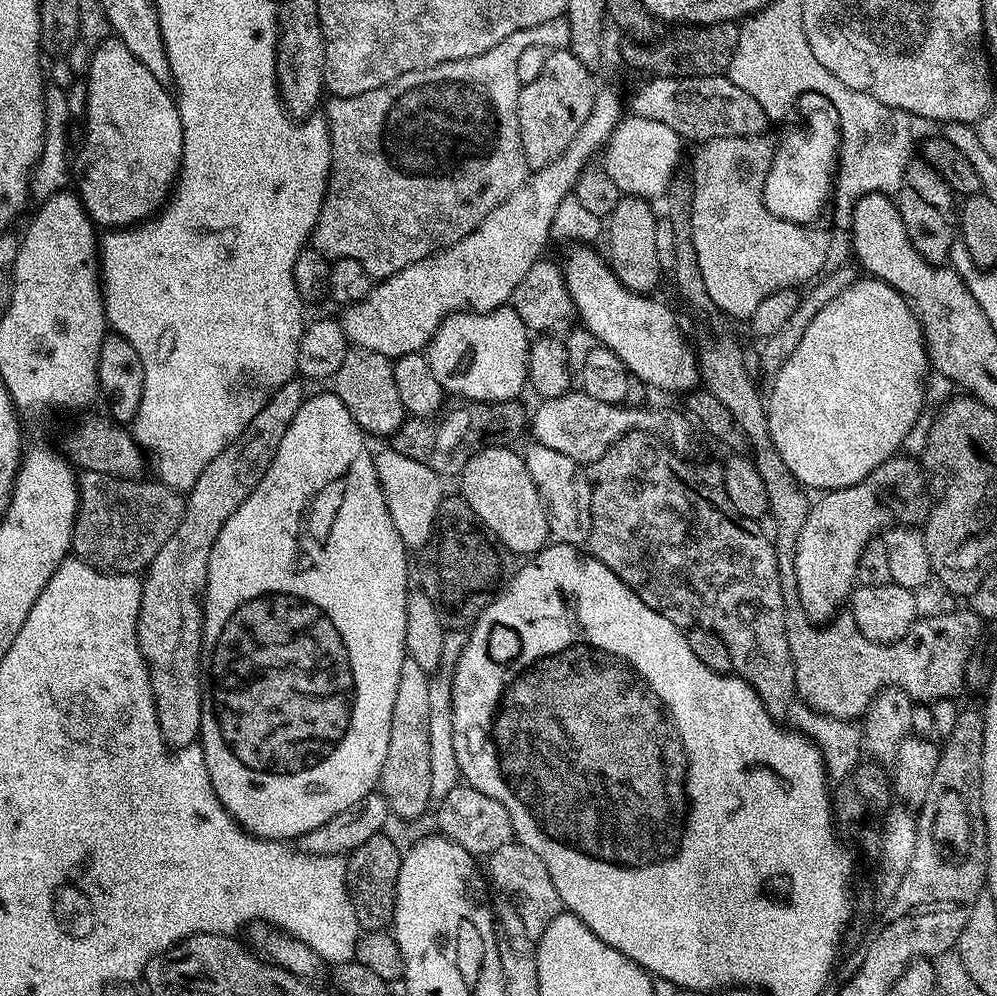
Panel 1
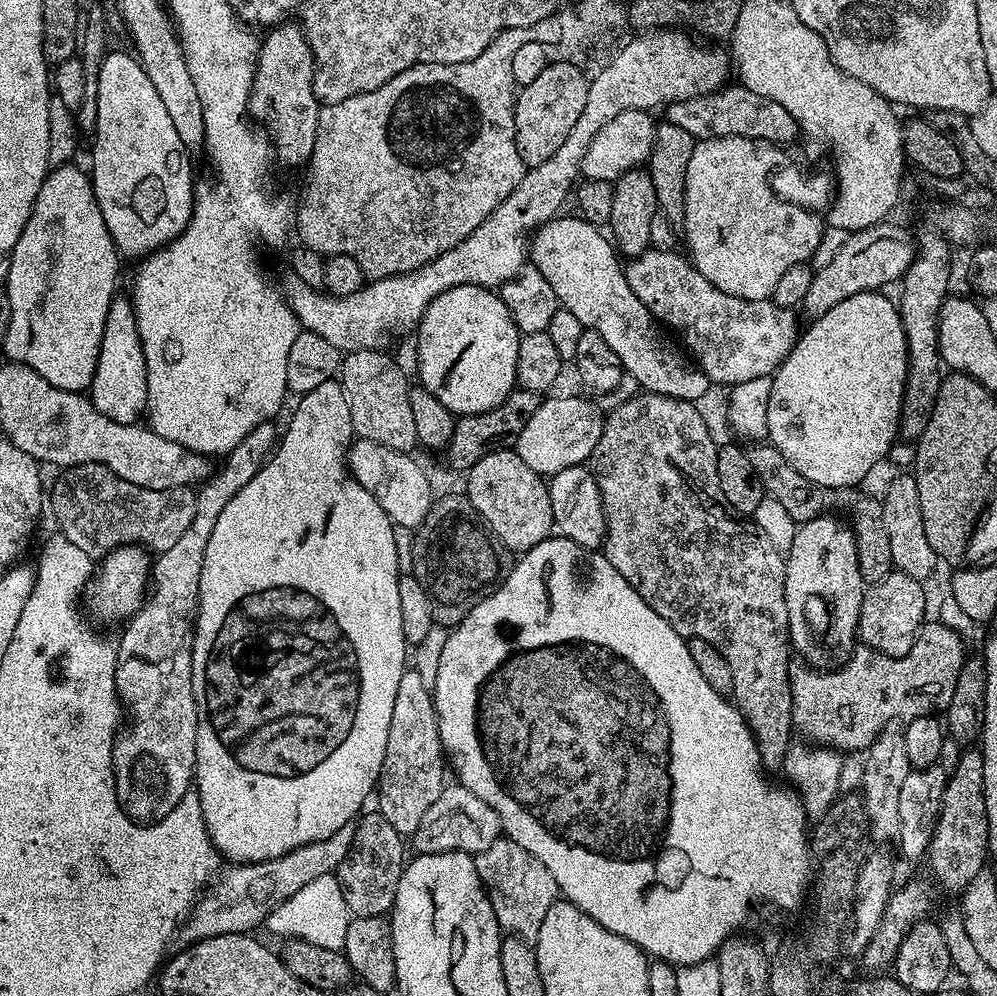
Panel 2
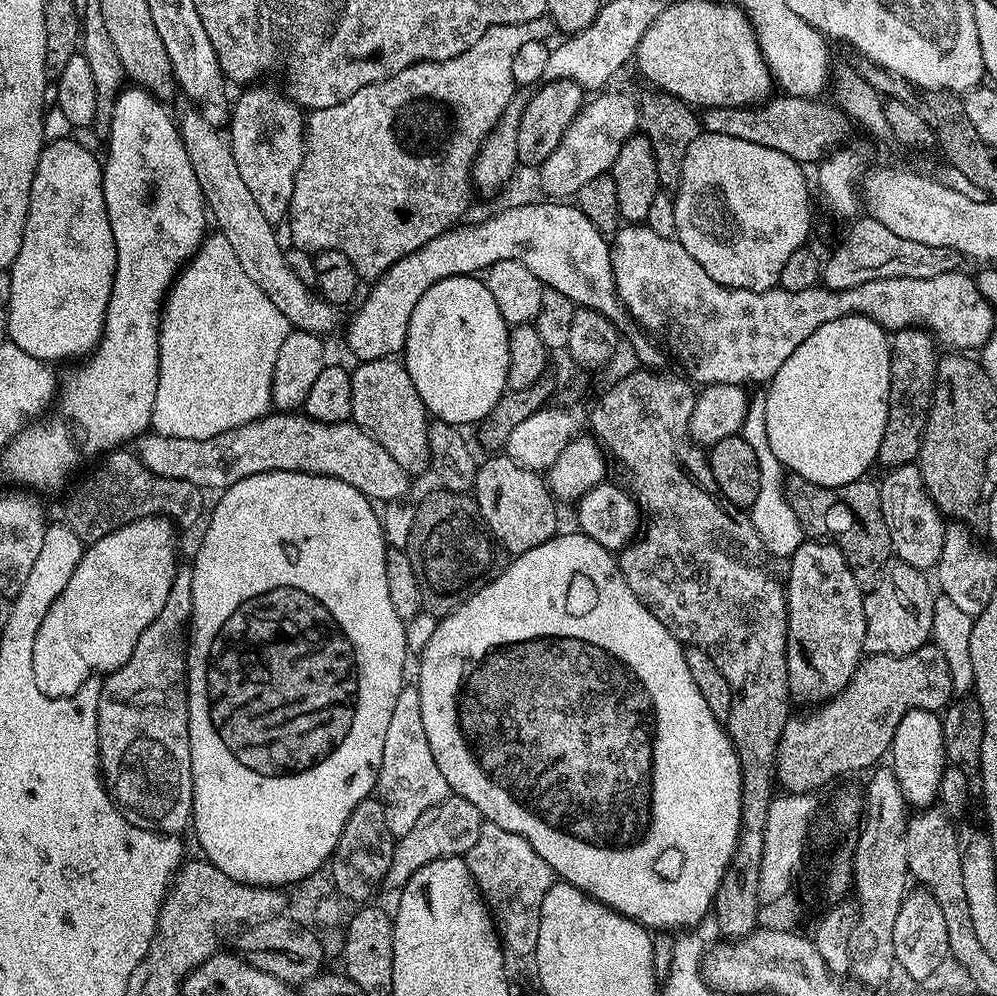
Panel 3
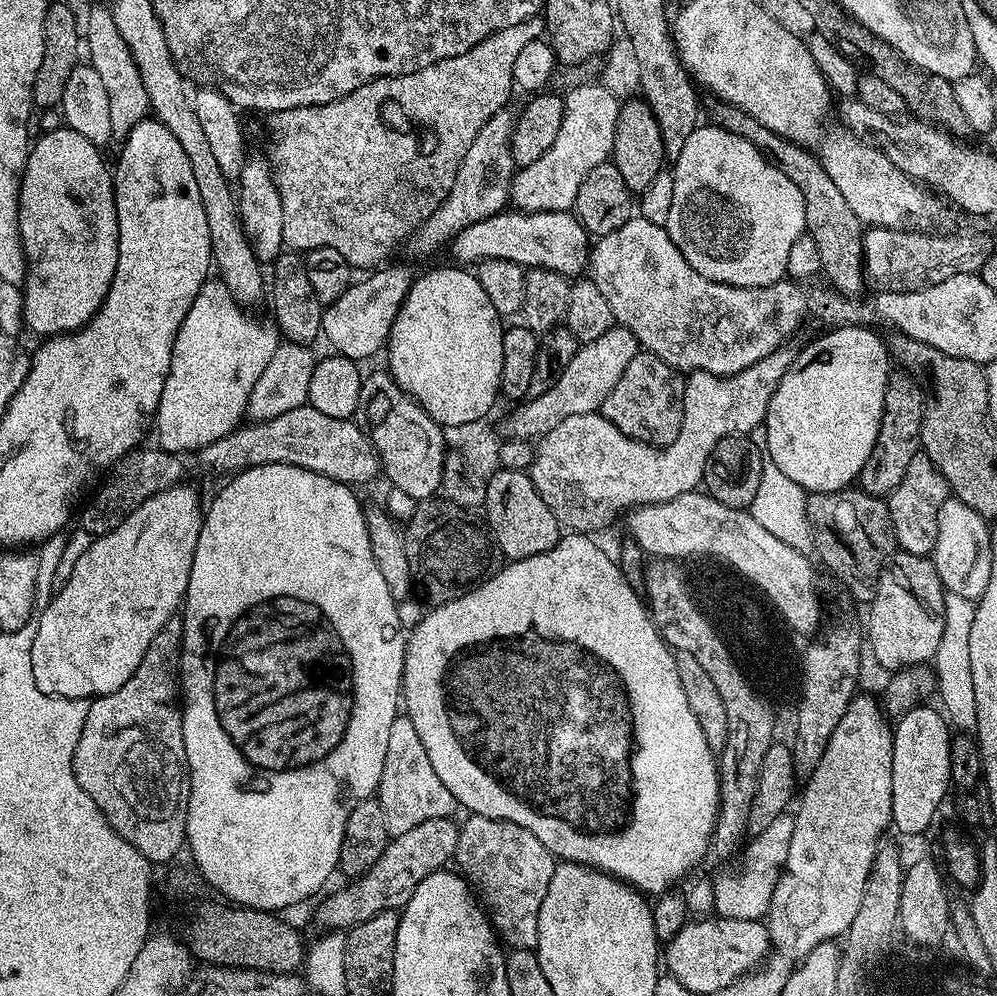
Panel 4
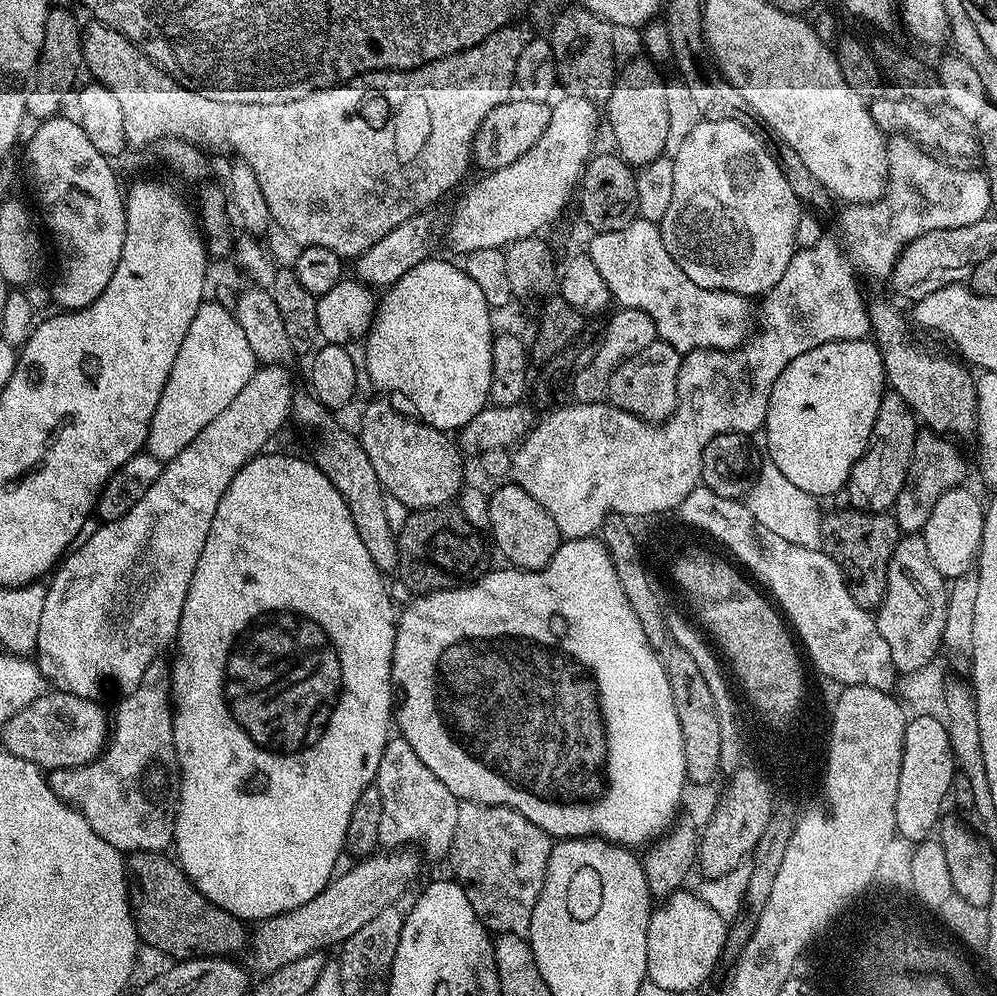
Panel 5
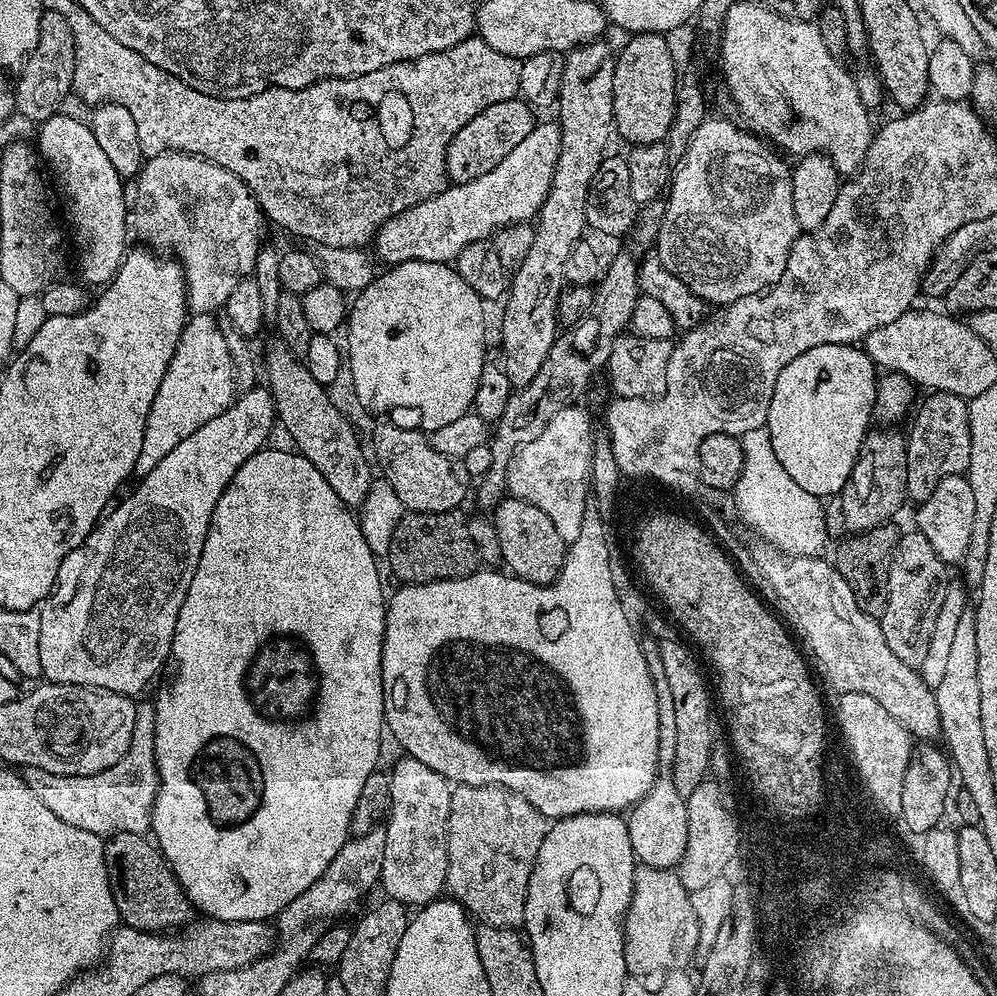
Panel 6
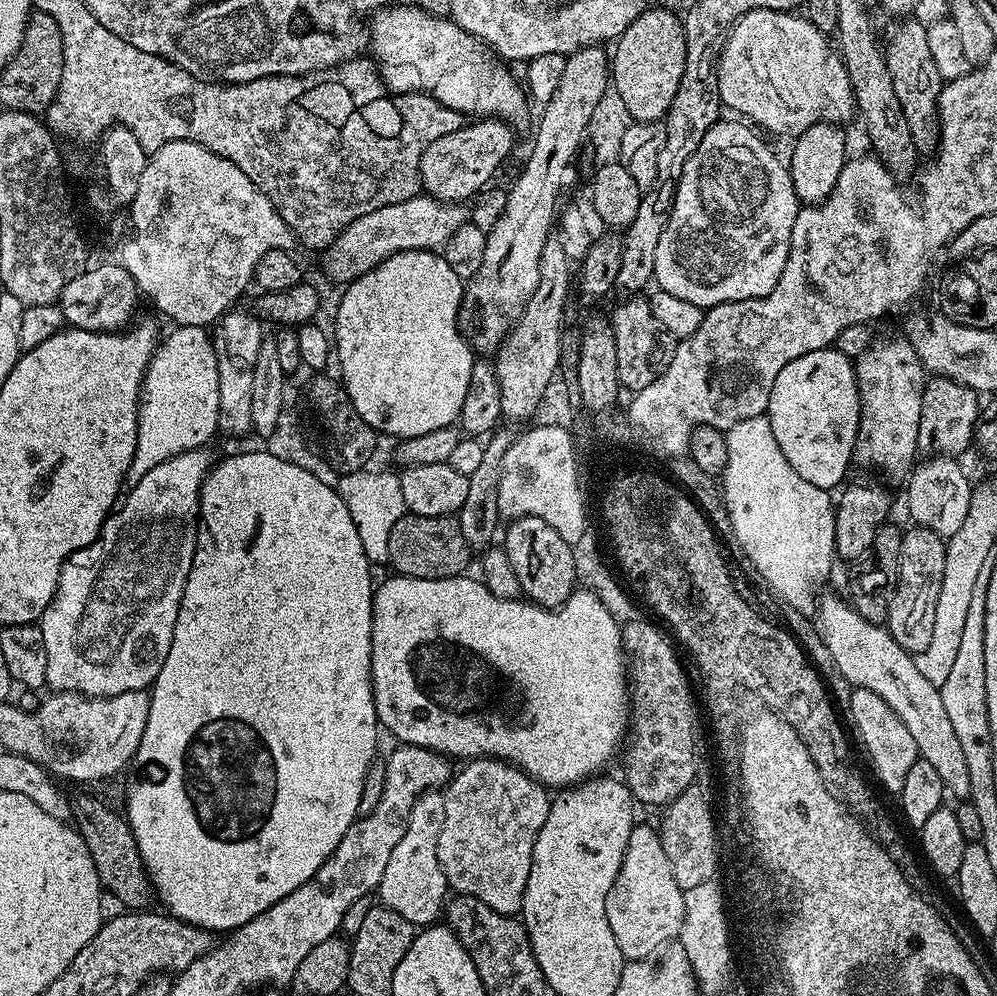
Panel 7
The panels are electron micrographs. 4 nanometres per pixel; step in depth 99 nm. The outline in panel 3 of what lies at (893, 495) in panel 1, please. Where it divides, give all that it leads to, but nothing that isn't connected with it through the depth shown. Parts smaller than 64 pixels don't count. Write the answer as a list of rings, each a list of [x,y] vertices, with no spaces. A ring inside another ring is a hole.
[[[808,538],[800,544],[798,550],[787,561],[788,580],[786,579],[786,595],[788,597],[788,645],[786,646],[786,666],[788,667],[788,695],[793,701],[804,706],[819,706],[826,700],[832,700],[852,680],[854,670],[858,670],[861,660],[866,653],[864,651],[864,639],[866,638],[866,610],[864,609],[865,589],[854,578],[842,550],[834,543],[823,538]]]

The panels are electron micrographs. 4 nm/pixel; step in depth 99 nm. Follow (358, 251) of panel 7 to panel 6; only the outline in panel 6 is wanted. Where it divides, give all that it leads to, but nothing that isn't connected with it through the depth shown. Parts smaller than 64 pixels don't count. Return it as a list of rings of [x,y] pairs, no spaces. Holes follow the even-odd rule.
[[[537,123],[490,174],[465,184],[445,186],[438,194],[426,198],[426,202],[418,202],[418,206],[410,206],[410,210],[402,210],[402,214],[387,220],[374,237],[375,259],[384,266],[411,260],[451,265],[466,246],[488,240],[511,225],[531,221],[552,185],[560,145],[559,123]]]

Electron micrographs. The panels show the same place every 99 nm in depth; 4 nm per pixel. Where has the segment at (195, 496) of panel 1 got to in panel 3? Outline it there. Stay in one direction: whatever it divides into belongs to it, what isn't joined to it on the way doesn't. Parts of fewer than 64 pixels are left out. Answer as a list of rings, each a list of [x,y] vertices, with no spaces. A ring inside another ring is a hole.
[[[188,566],[177,567],[174,586],[170,586],[170,594],[166,594],[166,603],[158,618],[142,630],[142,638],[138,638],[138,646],[134,646],[134,654],[116,672],[109,672],[103,677],[98,698],[98,738],[100,739],[100,775],[104,777],[104,786],[108,795],[120,809],[120,813],[134,826],[142,830],[158,832],[161,836],[175,836],[189,827],[192,819],[192,771],[190,770],[190,734],[188,733],[188,638],[192,623],[192,570]]]

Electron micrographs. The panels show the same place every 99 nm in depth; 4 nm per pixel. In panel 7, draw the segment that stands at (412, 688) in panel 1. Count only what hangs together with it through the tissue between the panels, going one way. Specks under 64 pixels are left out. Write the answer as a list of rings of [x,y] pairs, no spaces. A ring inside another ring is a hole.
[[[443,791],[424,793],[418,802],[414,802],[406,834],[402,834],[402,842],[394,846],[394,854],[390,854],[390,862],[386,862],[386,874],[382,874],[378,889],[379,903],[394,910],[394,914],[402,914],[402,918],[406,918],[406,922],[414,926],[437,923],[446,908],[444,895],[449,895],[450,889],[448,879],[438,862],[438,834],[442,830],[442,822],[446,822]]]

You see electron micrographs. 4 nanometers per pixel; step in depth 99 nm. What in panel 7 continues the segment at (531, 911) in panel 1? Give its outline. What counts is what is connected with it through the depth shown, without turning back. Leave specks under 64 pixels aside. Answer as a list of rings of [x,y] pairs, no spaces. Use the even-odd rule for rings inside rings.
[[[481,758],[465,763],[463,767],[464,769],[461,772],[459,769],[443,789],[444,801],[446,802],[446,822],[442,822],[442,830],[438,834],[438,862],[442,866],[445,878],[448,879],[448,887],[453,893],[478,898],[478,902],[486,902],[486,906],[490,906],[490,910],[498,910],[498,914],[503,916],[516,916],[520,912],[520,907],[524,901],[526,882],[530,878],[534,842],[546,822],[546,814],[550,814],[552,800],[550,799],[549,789],[533,780],[531,776],[526,775],[521,768],[515,768],[506,760]]]

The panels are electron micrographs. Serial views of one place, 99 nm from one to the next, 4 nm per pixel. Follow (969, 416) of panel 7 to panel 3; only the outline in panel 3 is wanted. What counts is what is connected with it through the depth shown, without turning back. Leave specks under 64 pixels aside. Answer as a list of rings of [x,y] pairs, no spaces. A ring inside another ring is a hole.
[[[919,463],[903,464],[891,469],[887,475],[885,480],[879,481],[880,497],[886,526],[890,526],[890,542],[895,559],[921,570],[935,569],[942,554],[946,520],[926,490]]]

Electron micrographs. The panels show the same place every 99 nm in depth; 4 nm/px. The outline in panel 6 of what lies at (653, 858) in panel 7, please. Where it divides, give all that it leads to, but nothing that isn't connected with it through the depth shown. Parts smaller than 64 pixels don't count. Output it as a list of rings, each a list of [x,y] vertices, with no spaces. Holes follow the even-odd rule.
[[[637,867],[630,906],[624,915],[624,957],[629,973],[636,978],[648,978],[644,976],[664,972],[667,968],[680,968],[691,962],[696,948],[700,947],[698,914],[694,912],[691,895],[682,886],[679,875],[667,868]]]

